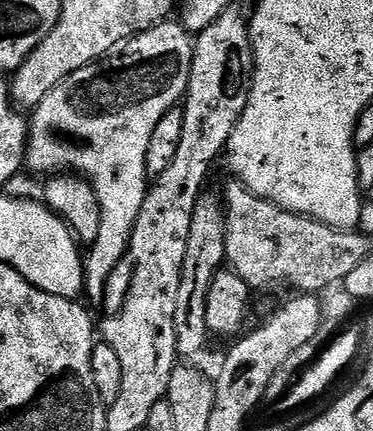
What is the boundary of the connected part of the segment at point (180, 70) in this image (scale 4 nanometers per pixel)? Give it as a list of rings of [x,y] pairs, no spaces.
[[[178,22],[154,24],[149,30],[137,33],[123,41],[113,52],[102,56],[97,62],[69,74],[49,95],[38,104],[29,116],[26,167],[32,173],[74,174],[82,176],[93,186],[97,202],[101,202],[101,234],[93,245],[95,256],[85,260],[83,287],[86,299],[102,301],[105,286],[121,258],[127,253],[129,238],[141,206],[147,197],[149,177],[145,166],[145,153],[149,150],[149,138],[157,130],[157,122],[165,118],[168,110],[176,107],[186,97],[191,63],[195,57],[192,33]]]

